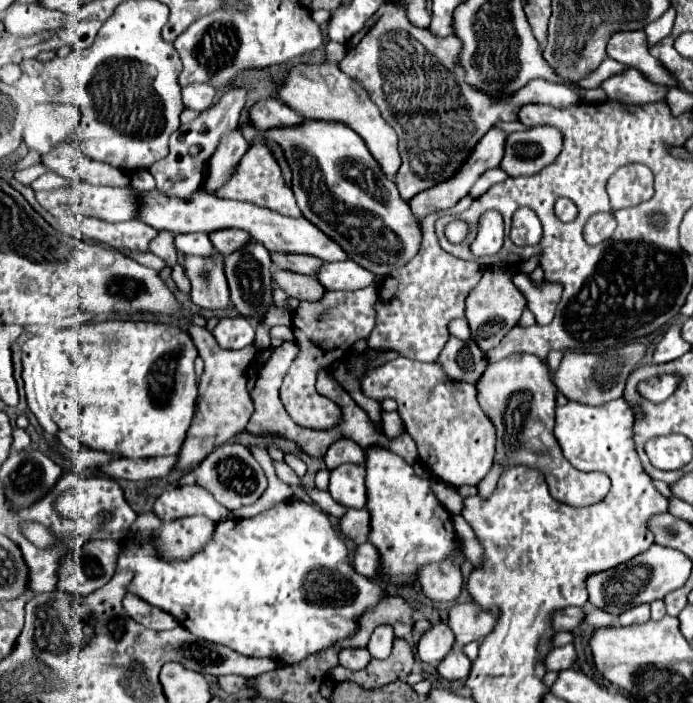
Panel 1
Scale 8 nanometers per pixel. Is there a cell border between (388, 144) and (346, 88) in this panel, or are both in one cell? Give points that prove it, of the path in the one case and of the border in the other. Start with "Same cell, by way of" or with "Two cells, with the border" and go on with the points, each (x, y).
Same cell, by way of (358, 119)

